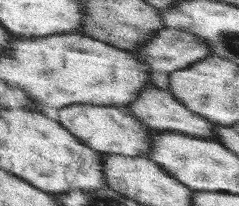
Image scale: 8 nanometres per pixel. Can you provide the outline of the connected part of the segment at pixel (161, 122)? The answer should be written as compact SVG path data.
M154 85L149 87L136 103L131 103L125 109L162 132L180 132L216 140L216 132L221 125L204 114L193 112L172 91L161 90Z

